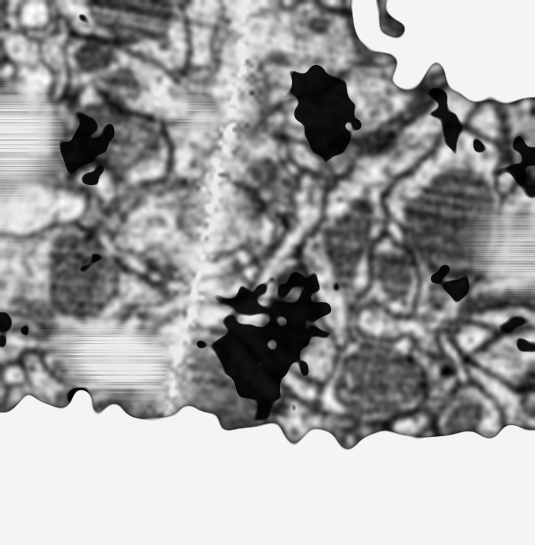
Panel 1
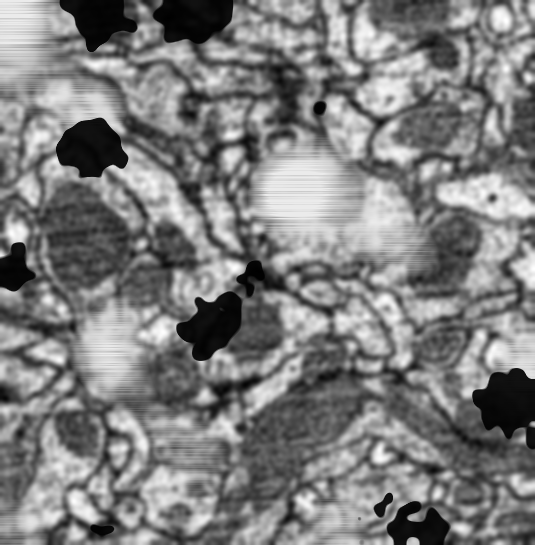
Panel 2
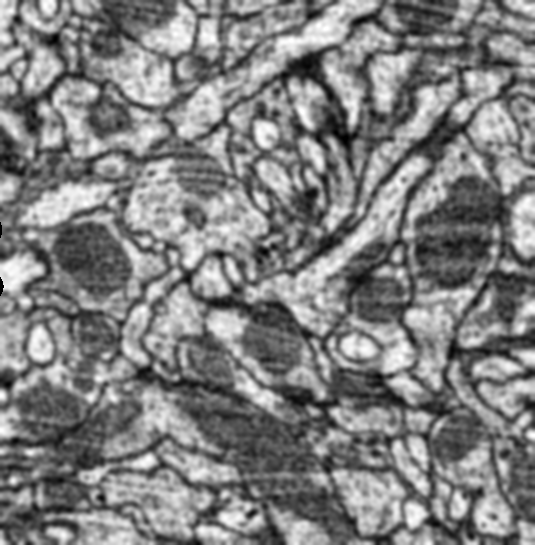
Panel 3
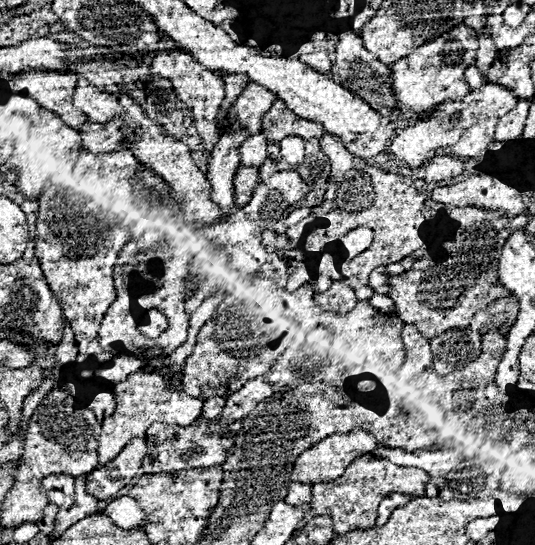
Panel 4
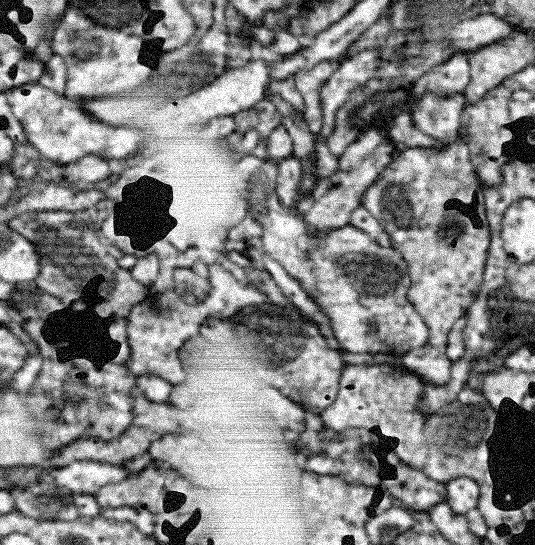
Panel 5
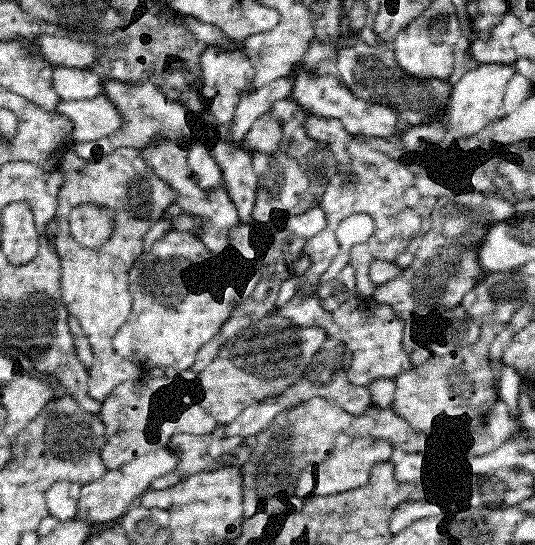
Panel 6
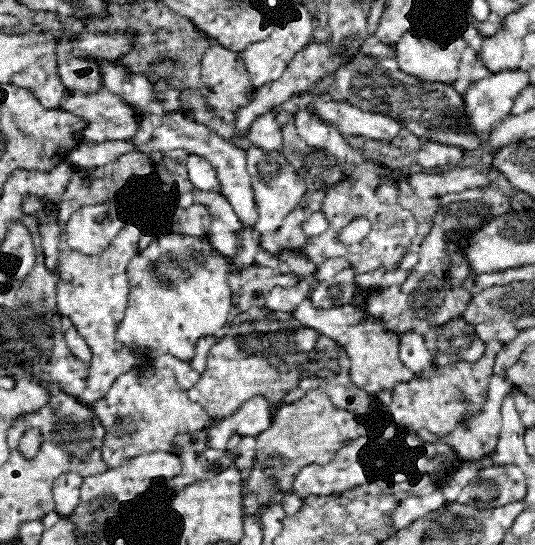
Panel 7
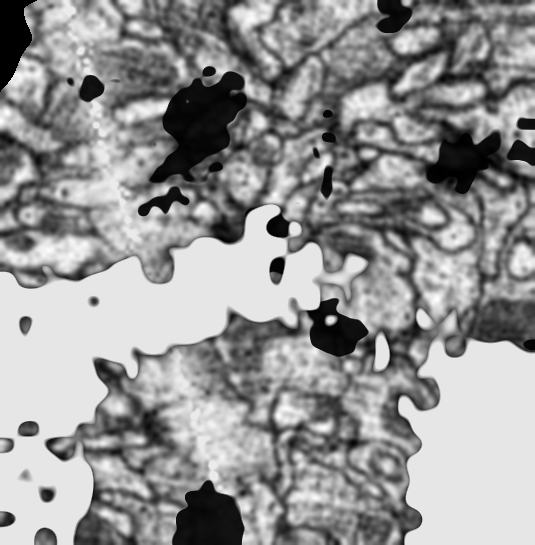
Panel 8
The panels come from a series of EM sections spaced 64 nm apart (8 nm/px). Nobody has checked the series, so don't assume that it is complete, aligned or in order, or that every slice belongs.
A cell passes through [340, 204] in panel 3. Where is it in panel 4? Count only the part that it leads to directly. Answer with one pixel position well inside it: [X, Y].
[223, 161]

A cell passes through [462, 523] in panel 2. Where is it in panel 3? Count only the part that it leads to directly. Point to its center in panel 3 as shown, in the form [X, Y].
[61, 536]

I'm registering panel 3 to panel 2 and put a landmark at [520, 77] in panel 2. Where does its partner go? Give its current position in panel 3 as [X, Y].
[28, 69]

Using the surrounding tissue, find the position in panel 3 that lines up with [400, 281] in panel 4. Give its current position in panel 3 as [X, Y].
[148, 262]

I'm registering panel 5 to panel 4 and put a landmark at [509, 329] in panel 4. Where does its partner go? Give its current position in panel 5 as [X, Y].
[28, 311]

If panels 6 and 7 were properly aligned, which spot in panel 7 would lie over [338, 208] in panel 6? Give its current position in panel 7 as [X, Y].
[334, 212]

